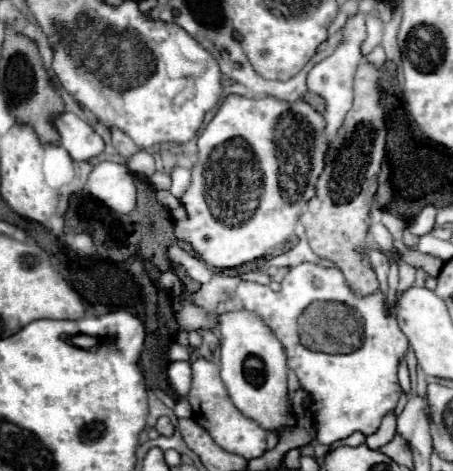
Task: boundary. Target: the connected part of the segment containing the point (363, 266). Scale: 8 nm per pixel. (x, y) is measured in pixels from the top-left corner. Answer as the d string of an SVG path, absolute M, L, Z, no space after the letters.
M360 63L354 75L354 105L348 111L338 135L330 139L326 167L316 183L318 193L308 201L308 213L300 217L306 227L306 237L312 251L318 257L334 263L344 273L348 287L356 295L372 295L380 289L370 259L360 249L366 243L370 227L370 205L378 193L378 175L384 161L384 115L386 111L380 101L378 71L368 63Z

